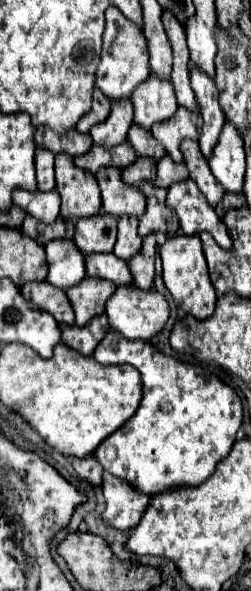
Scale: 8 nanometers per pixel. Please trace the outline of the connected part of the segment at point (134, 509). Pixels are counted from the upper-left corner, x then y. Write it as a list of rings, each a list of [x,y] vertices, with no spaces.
[[[108,471],[102,475],[102,491],[106,497],[104,521],[116,529],[134,529],[140,523],[150,497]]]

